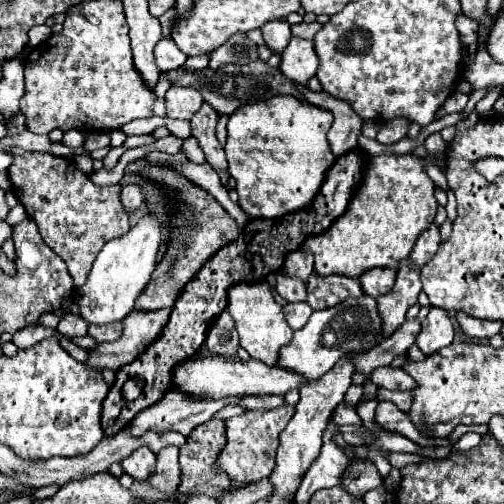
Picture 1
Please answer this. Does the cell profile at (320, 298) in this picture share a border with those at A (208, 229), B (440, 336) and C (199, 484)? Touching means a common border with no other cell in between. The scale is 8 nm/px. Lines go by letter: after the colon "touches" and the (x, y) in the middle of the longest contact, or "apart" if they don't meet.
A: apart
B: apart
C: apart

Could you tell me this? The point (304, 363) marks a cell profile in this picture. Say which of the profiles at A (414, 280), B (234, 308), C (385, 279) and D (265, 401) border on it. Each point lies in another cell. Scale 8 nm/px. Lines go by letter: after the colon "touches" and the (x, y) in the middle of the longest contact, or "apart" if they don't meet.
A: touches (380, 316)
B: touches (284, 345)
C: touches (369, 294)
D: apart

